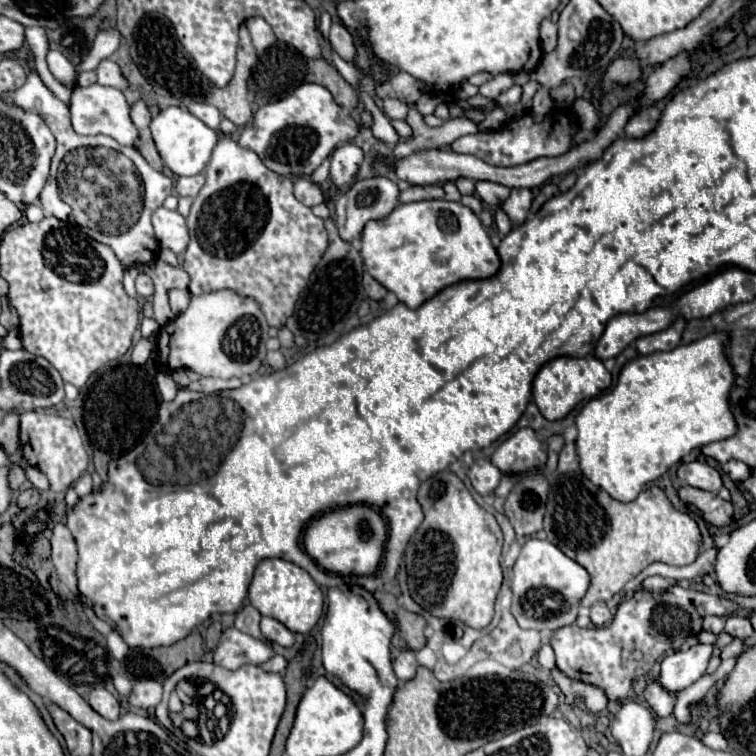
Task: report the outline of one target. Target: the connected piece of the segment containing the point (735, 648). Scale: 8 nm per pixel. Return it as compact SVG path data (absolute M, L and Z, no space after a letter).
M734 638L726 648L720 650L720 660L728 660L728 658L738 658L740 654L744 654L748 650L748 646L744 644L744 640Z

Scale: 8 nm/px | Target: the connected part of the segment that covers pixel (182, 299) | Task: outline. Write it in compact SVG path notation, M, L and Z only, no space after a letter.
M174 290L170 292L170 308L174 314L182 314L188 308L190 292L188 290Z

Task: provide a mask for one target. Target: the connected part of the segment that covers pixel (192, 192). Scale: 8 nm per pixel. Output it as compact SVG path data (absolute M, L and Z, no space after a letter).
M196 174L196 176L188 176L188 178L178 178L176 182L176 192L180 196L198 196L198 192L202 190L206 178L204 174Z

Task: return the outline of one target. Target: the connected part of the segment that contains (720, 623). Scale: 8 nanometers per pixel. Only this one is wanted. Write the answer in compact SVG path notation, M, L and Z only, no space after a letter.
M708 616L704 620L704 626L702 626L706 632L712 632L712 634L720 634L724 630L724 618L718 618L718 616Z

